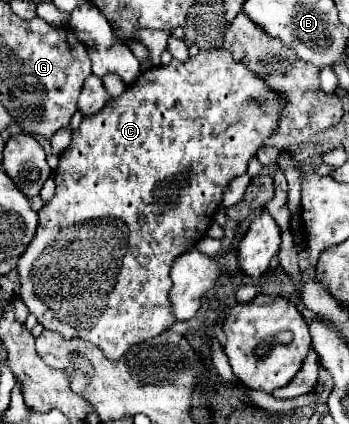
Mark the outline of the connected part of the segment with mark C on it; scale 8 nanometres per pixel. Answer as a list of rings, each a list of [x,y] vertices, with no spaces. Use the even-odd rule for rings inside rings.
[[[200,50],[194,58],[188,58],[186,62],[172,60],[172,64],[168,66],[148,68],[140,76],[140,80],[136,80],[134,84],[128,86],[128,90],[124,90],[120,98],[108,100],[98,114],[84,116],[80,126],[72,134],[70,146],[60,154],[58,168],[52,172],[56,182],[56,194],[38,212],[38,232],[34,240],[30,242],[30,248],[26,248],[26,254],[18,258],[18,280],[20,280],[18,296],[24,300],[30,314],[34,314],[46,330],[62,334],[64,340],[80,338],[80,340],[96,344],[104,352],[104,356],[110,360],[118,360],[132,344],[150,340],[152,336],[158,336],[164,330],[168,330],[168,326],[174,322],[172,308],[168,302],[168,292],[172,286],[172,280],[170,280],[172,262],[180,254],[194,248],[196,242],[206,234],[222,202],[222,190],[228,186],[232,178],[242,176],[246,172],[248,160],[256,156],[256,150],[262,146],[262,140],[272,136],[272,132],[278,126],[278,114],[282,106],[284,106],[284,100],[272,90],[268,90],[266,82],[254,76],[242,62],[236,62],[230,56],[230,52]]]

